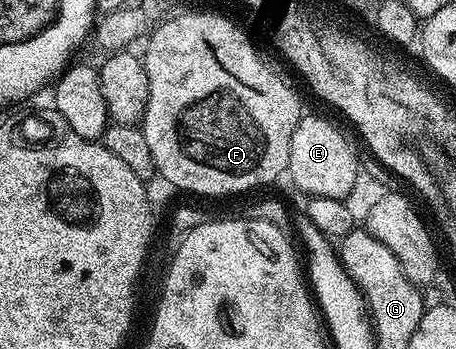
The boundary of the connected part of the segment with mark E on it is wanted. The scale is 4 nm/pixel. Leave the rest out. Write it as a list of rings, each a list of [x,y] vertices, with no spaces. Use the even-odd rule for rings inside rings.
[[[304,115],[300,119],[293,130],[287,172],[292,182],[304,192],[304,197],[346,200],[360,171],[361,165],[350,142],[325,117]]]

